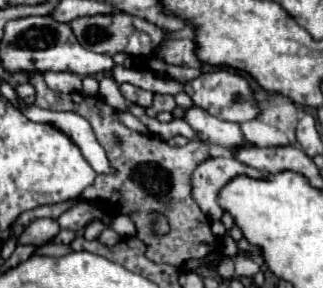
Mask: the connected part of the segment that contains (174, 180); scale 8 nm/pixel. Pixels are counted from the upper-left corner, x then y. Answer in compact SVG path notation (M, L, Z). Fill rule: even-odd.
M32 71L28 83L36 89L38 107L52 109L52 111L72 111L82 115L86 121L90 121L98 143L106 149L106 155L110 163L118 169L118 173L98 175L94 185L90 185L82 197L86 201L94 201L104 213L132 217L138 229L138 237L148 245L146 249L148 259L156 263L170 263L174 267L180 267L188 259L202 259L212 251L220 249L220 239L212 233L212 227L206 215L198 211L198 219L196 219L196 207L194 207L192 183L190 183L198 163L204 163L210 157L210 145L202 143L200 139L194 139L184 147L172 147L158 137L132 131L118 121L118 117L114 115L114 109L106 105L102 97L96 99L96 97L82 95L82 99L78 99L76 103L72 95L64 97L58 91L50 91L44 83L42 71ZM156 215L164 215L168 219L170 231L166 235L154 235Z

